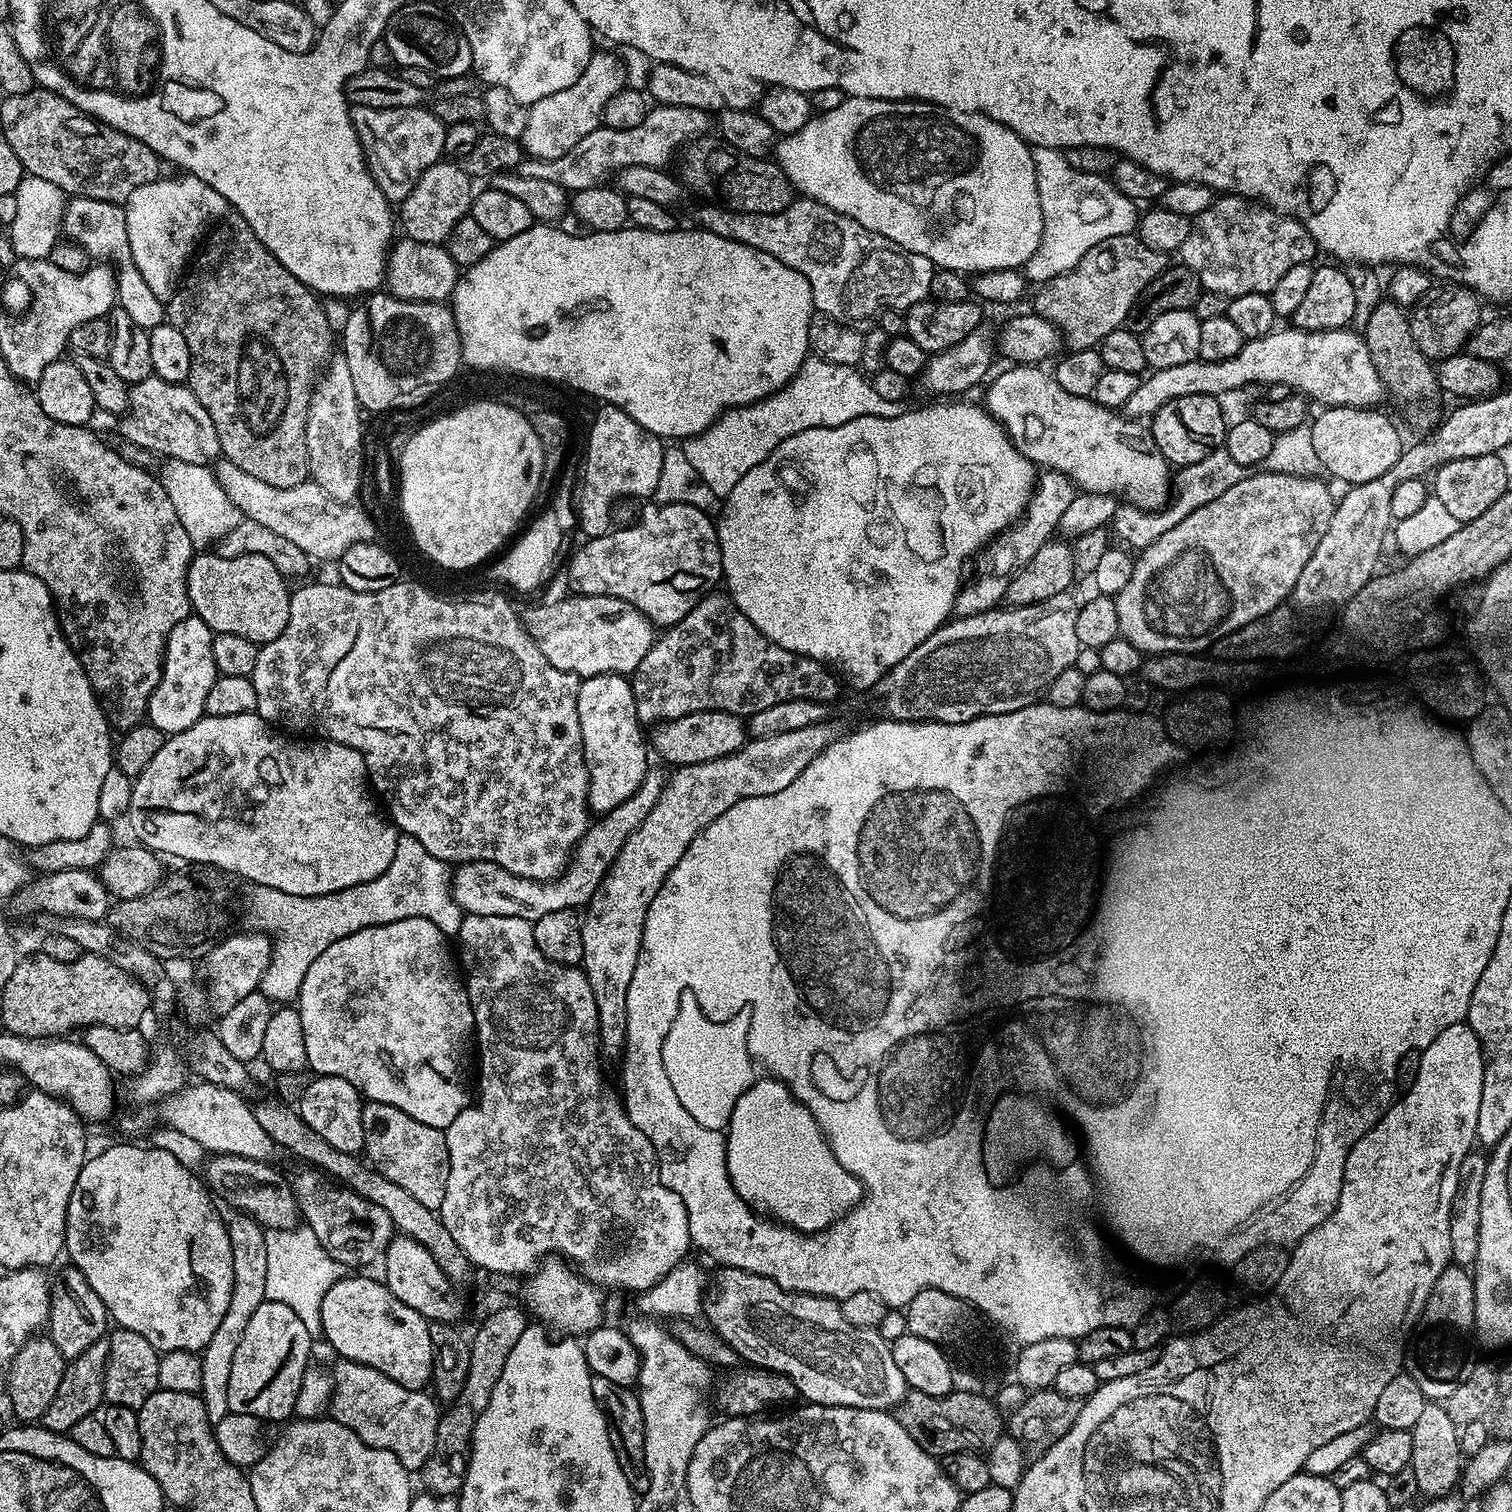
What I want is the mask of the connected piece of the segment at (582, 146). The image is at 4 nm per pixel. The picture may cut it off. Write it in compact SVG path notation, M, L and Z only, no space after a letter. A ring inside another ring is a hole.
M661 104L648 111L639 126L633 126L630 130L614 130L603 126L595 128L590 134L586 134L586 138L582 138L582 142L578 142L578 146L574 146L574 150L566 150L562 158L526 158L521 161L518 172L526 178L558 182L558 186L562 186L569 194L587 188L598 188L607 181L604 180L607 176L608 179L615 177L626 166L667 169L668 163L677 159L678 153L689 140L695 140L697 136L709 131L708 120L709 113L697 108Z

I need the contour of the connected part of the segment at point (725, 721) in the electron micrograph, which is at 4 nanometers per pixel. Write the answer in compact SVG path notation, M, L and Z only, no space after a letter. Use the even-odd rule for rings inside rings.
M695 712L682 718L662 720L650 732L650 748L671 766L710 762L734 754L746 743L746 724L741 717L728 712Z

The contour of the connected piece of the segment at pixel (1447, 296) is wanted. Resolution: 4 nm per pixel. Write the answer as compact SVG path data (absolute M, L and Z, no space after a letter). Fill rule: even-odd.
M1444 282L1433 285L1430 291L1412 306L1409 313L1411 334L1425 357L1438 362L1457 355L1482 322L1479 295L1468 285Z

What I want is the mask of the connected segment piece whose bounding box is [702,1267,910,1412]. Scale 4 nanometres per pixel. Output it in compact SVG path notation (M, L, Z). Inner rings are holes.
M721 1267L719 1271L713 1280L711 1277L702 1312L708 1315L707 1323L711 1331L729 1344L741 1361L749 1360L752 1363L749 1365L757 1369L785 1376L792 1382L795 1391L805 1396L805 1401L814 1404L869 1408L882 1412L895 1409L904 1401L910 1389L902 1378L902 1370L894 1366L890 1344L876 1330L850 1326L850 1322L842 1318L837 1301L825 1296L808 1296L804 1292L787 1292L770 1275L759 1276L726 1267Z

